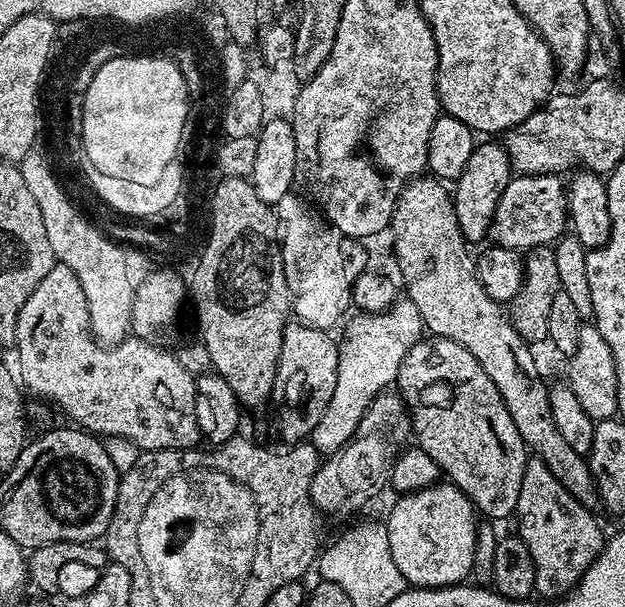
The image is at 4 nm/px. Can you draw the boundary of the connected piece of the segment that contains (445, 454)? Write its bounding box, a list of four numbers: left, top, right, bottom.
[397,336,529,520]

